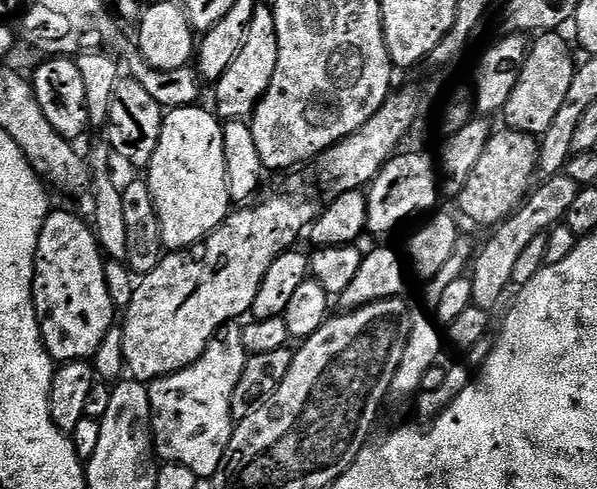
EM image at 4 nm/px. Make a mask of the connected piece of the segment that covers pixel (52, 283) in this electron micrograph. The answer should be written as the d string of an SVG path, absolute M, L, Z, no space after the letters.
M51 211L40 231L40 239L34 256L34 310L42 332L42 342L48 355L56 363L67 361L90 361L104 343L104 335L115 328L116 310L112 295L108 295L106 282L106 261L93 228L86 225L74 213Z

